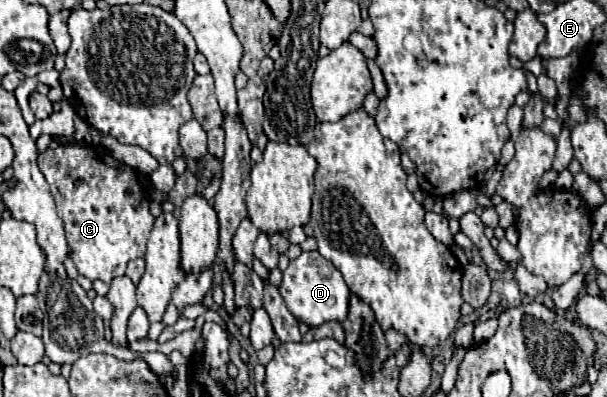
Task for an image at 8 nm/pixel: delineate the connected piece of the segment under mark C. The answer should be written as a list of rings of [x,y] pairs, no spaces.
[[[61,144],[55,150],[45,150],[43,154],[39,154],[39,168],[51,186],[51,194],[55,196],[57,212],[67,234],[69,256],[75,262],[79,274],[87,276],[89,280],[99,278],[105,284],[111,284],[115,276],[125,274],[129,260],[145,256],[145,244],[155,218],[149,212],[149,194],[133,168],[125,166],[123,162],[115,160],[95,146],[79,144]]]

